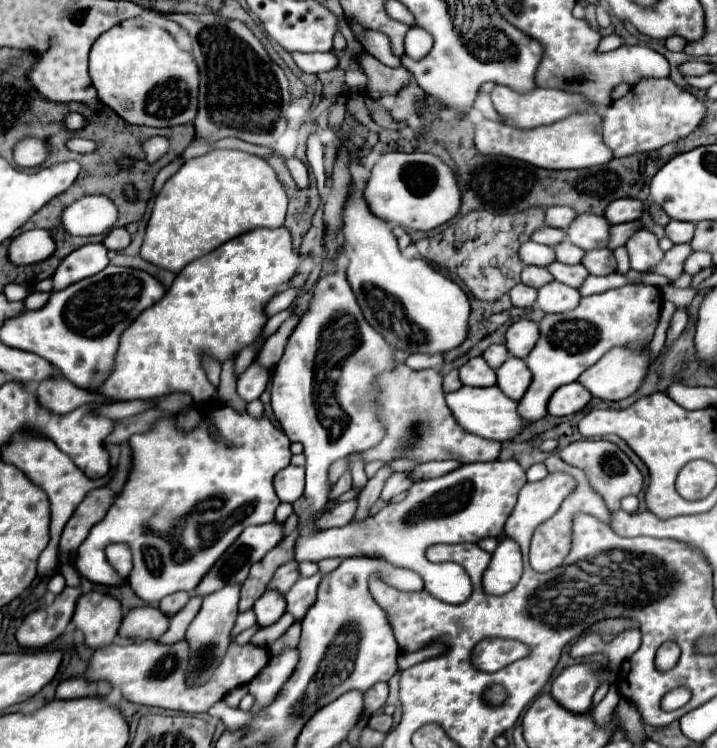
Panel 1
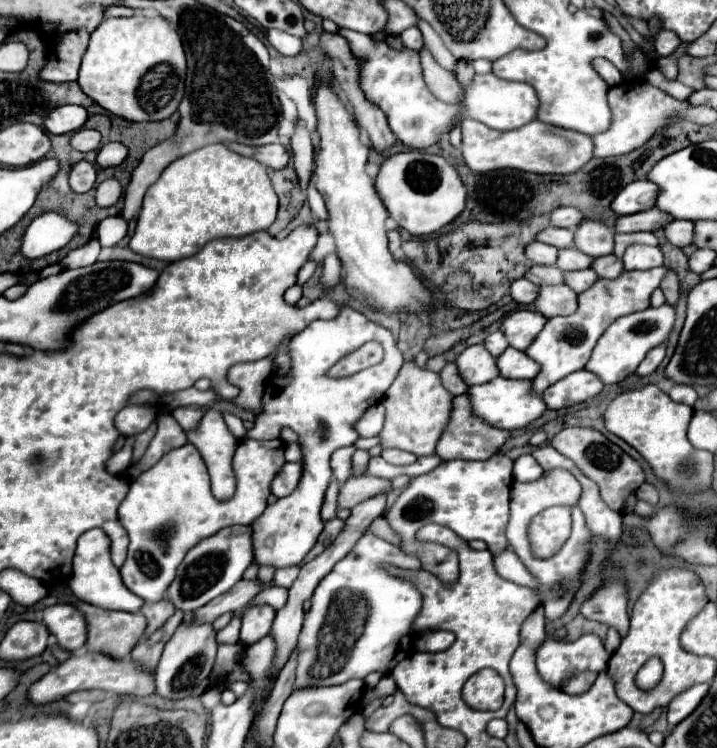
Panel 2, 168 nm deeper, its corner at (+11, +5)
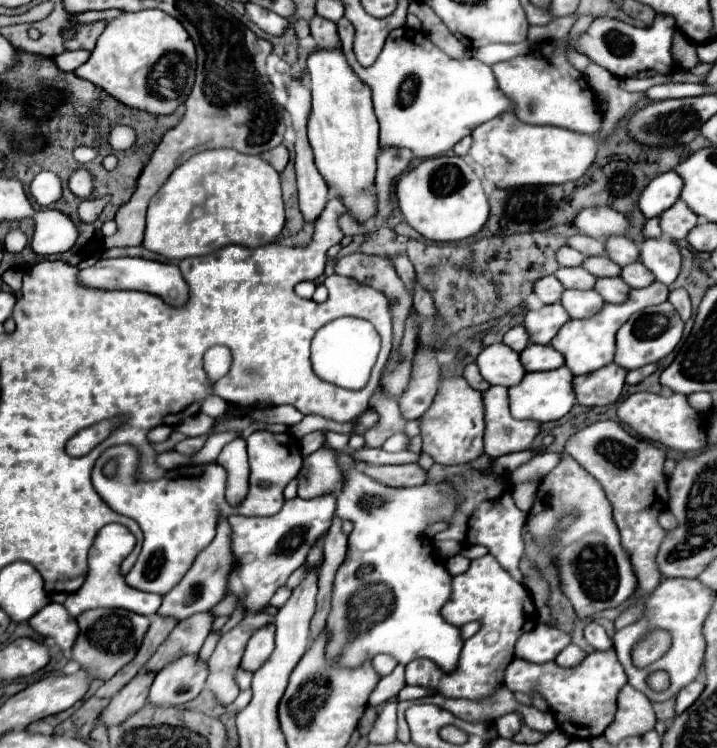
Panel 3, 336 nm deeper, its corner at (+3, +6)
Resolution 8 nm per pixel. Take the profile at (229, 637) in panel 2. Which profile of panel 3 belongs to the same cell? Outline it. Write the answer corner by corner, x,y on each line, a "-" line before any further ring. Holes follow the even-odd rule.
266,612
240,620
230,632
226,632
218,640
216,650
208,658
206,686
218,698
218,702
222,702
224,706
230,706
234,702
234,698
238,696
238,692
240,692
238,684
234,682
234,672
240,664
246,642
250,640
250,636
258,628
266,626
268,622
272,624
274,616
266,614

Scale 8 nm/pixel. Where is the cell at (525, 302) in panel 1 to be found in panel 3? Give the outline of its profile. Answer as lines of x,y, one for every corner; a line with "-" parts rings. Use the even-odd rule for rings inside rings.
554,274
542,278
542,280
538,280
538,282
534,284
534,292
538,294
538,298
540,298
544,304
554,304
554,302
558,302
564,290
566,290
566,288
560,284
560,280
558,280

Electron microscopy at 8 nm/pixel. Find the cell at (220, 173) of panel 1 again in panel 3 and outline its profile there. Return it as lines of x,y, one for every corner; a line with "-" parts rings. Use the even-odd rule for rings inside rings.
204,150
182,166
178,166
164,186
154,194
148,206
146,236
142,246
170,260
190,256
206,256
222,246
240,244
258,248
274,242
284,228
284,204
280,190
280,174
258,156
246,156
236,150

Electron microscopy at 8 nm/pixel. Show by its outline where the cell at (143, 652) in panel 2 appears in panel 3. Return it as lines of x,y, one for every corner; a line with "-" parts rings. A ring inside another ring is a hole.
140,672
136,678
132,678
116,696
110,698
110,704
100,712
100,724
110,728
136,714
146,704
148,688
154,676
154,672

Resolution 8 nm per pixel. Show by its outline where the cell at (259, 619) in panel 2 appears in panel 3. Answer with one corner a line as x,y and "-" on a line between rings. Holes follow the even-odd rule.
274,624
264,626
252,634
240,666
248,672
256,672
272,654
272,650
274,650

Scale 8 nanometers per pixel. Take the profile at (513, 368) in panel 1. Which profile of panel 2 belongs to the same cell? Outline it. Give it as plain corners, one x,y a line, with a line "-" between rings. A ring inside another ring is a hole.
508,347
496,359
496,365
498,365
500,377
504,379
534,379
540,369
536,363
532,363
532,359
524,351
518,351
512,347

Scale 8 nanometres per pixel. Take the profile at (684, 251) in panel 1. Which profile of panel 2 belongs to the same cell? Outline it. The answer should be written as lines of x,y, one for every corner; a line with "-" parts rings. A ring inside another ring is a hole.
666,267
666,275
660,283
660,289
664,291
664,297
666,297
666,303
670,305
676,305
678,301
678,273
670,267

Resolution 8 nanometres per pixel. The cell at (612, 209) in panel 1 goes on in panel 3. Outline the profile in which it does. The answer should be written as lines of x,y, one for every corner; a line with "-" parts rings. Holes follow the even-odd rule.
672,170
656,176
640,196
640,210
644,212
644,216
654,218
668,210
680,198
682,184
682,178

